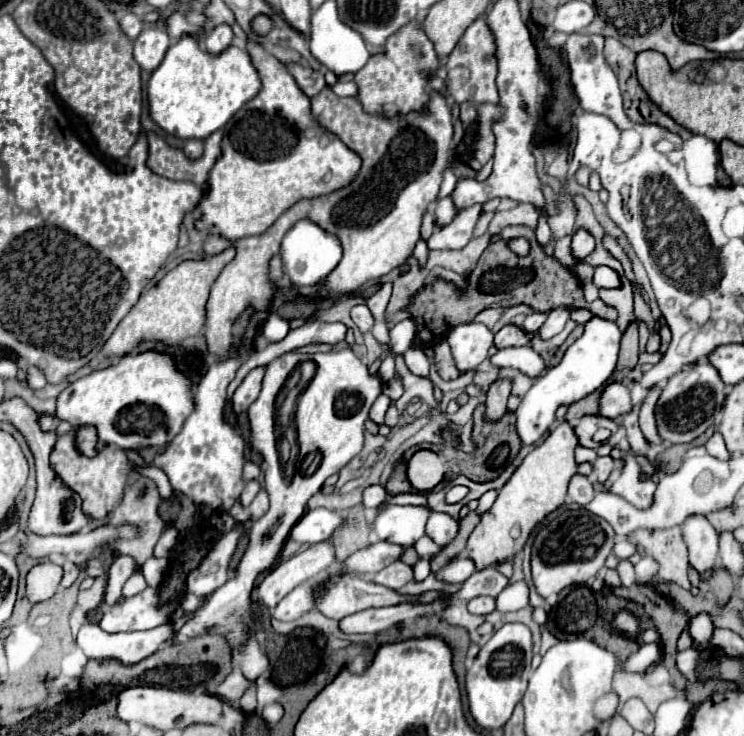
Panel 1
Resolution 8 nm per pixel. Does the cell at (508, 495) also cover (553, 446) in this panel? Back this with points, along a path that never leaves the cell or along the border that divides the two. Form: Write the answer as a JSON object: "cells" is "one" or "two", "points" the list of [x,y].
{"cells":"one","points":[[539,480]]}

